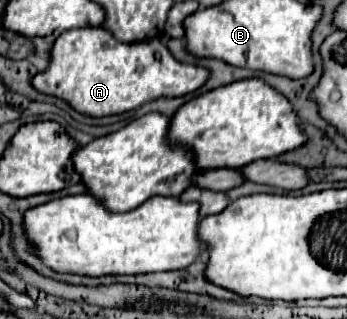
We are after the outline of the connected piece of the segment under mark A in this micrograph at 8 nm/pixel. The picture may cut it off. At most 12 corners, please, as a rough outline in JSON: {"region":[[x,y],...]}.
{"region":[[61,33],[31,85],[91,117],[199,89],[159,37]]}

